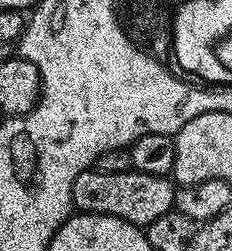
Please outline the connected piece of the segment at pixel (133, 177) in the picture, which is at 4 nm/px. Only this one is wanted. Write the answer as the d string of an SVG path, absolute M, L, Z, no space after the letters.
M89 170L74 178L72 203L80 212L93 212L102 217L117 216L137 226L146 226L154 218L173 211L176 206L177 185L168 176L142 174L138 171L106 174Z

